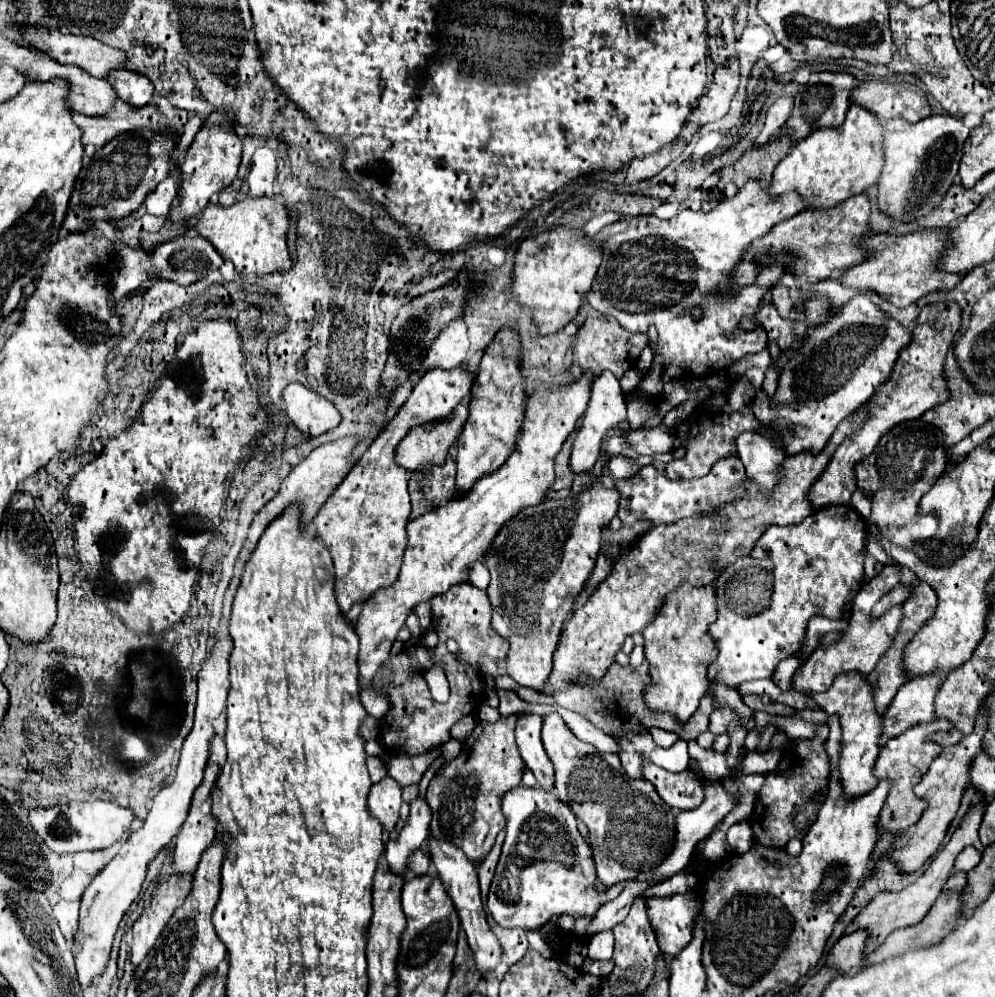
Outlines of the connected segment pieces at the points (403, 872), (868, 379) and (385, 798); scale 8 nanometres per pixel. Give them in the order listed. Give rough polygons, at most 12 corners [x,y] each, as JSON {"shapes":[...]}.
{"shapes":[[[421,797],[385,847],[391,873],[409,877],[407,861],[429,839],[431,809]],[[859,293],[809,331],[761,423],[817,453],[913,339]],[[389,775],[369,791],[367,807],[387,831],[403,805],[401,785]]]}

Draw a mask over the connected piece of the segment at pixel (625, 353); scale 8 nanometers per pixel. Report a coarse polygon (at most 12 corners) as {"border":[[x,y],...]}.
{"border":[[587,319],[577,331],[573,365],[581,371],[633,367],[643,333],[615,319]]}

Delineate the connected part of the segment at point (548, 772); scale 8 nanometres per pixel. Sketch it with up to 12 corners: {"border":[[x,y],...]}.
{"border":[[523,713],[515,737],[525,765],[545,791],[553,765],[541,743],[541,717]]}

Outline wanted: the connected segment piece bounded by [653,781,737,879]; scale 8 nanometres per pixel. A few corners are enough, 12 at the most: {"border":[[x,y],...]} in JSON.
{"border":[[707,781],[703,803],[677,815],[677,847],[653,869],[665,879],[689,865],[697,839],[735,807],[721,783]]}

